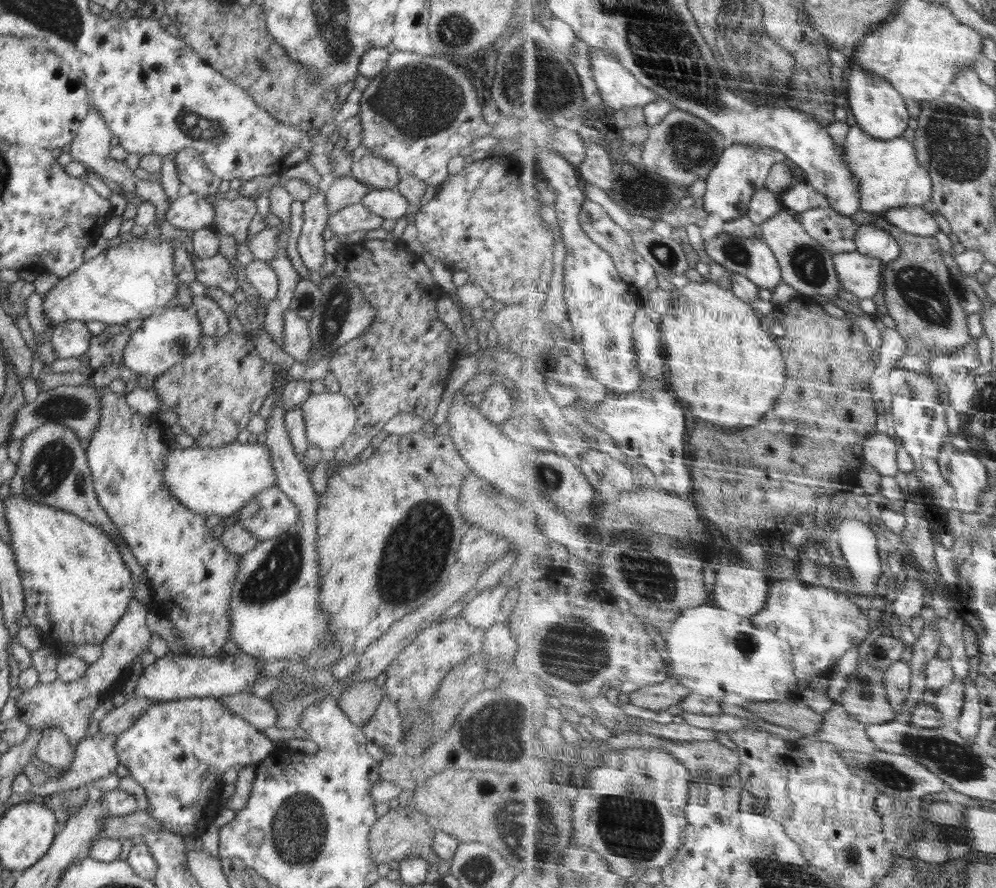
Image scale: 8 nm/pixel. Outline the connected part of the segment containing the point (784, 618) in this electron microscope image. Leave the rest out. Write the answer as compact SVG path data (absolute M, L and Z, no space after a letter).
M800 580L773 583L766 606L752 622L762 628L772 626L777 635L788 640L796 654L796 674L800 679L828 675L826 670L836 666L847 650L859 647L873 631L865 606L850 601L848 595L832 587L804 584Z

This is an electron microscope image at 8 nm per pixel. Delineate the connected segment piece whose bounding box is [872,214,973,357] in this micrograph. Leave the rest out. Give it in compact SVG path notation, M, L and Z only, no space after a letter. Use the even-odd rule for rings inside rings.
M879 214L872 224L890 229L904 250L900 258L886 264L883 280L886 285L885 301L890 306L891 316L898 322L898 330L908 342L908 353L930 357L950 354L970 345L973 341L969 327L971 314L962 306L962 298L952 286L950 268L942 257L940 241L934 235L912 234L895 224L890 226L887 218Z

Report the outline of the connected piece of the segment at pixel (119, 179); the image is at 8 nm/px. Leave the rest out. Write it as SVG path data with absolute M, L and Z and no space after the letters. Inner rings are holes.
M92 107L81 123L78 135L70 144L72 160L82 162L98 176L118 184L122 192L135 192L134 171L128 168L125 161L110 158L113 135L100 111Z

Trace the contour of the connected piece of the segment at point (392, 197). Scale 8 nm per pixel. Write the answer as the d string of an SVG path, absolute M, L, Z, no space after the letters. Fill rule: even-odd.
M372 189L364 195L361 204L382 219L397 221L405 217L409 206L406 198L398 191L392 191L392 189Z

